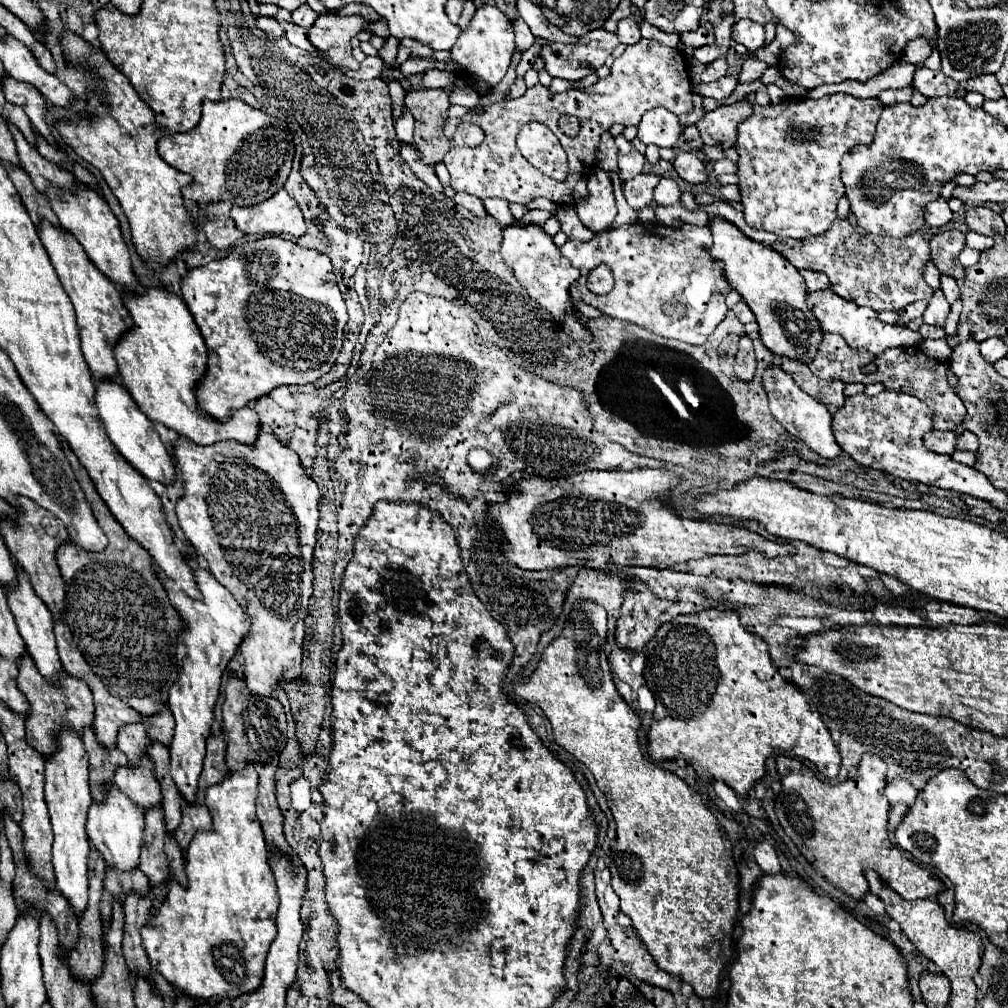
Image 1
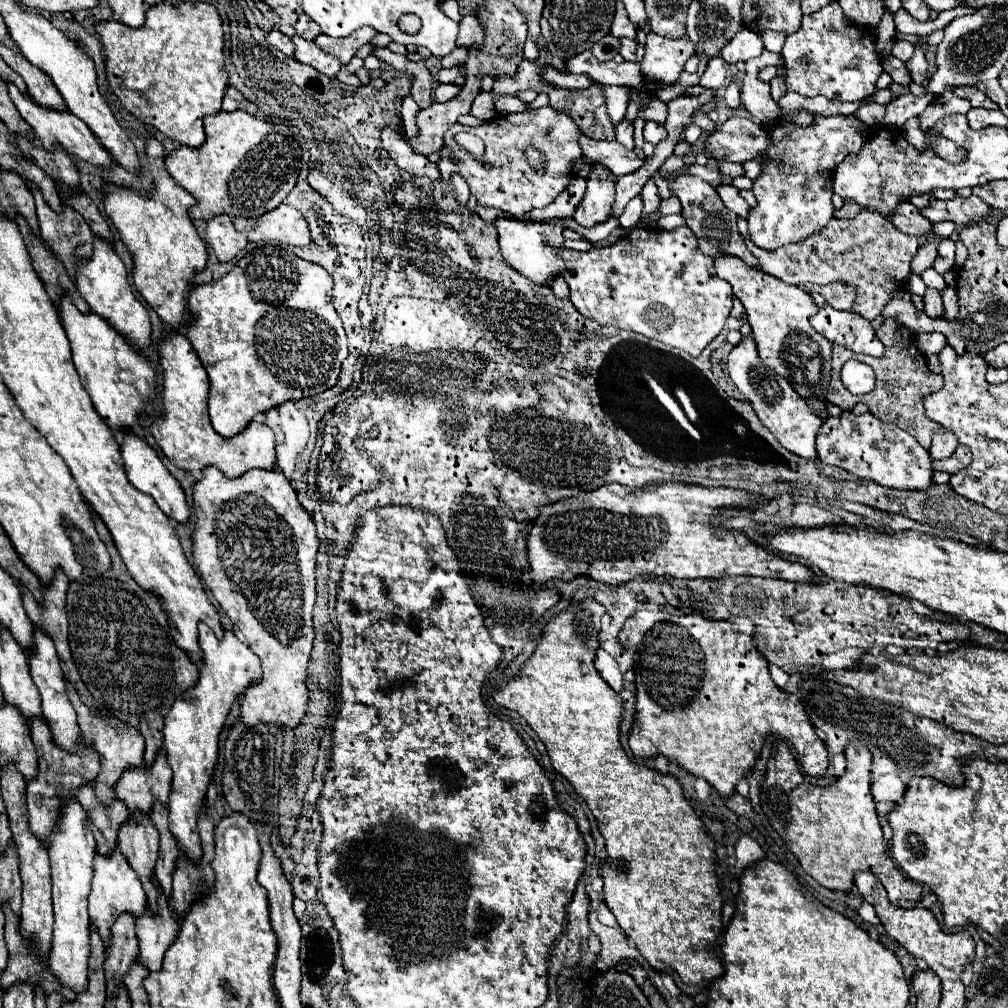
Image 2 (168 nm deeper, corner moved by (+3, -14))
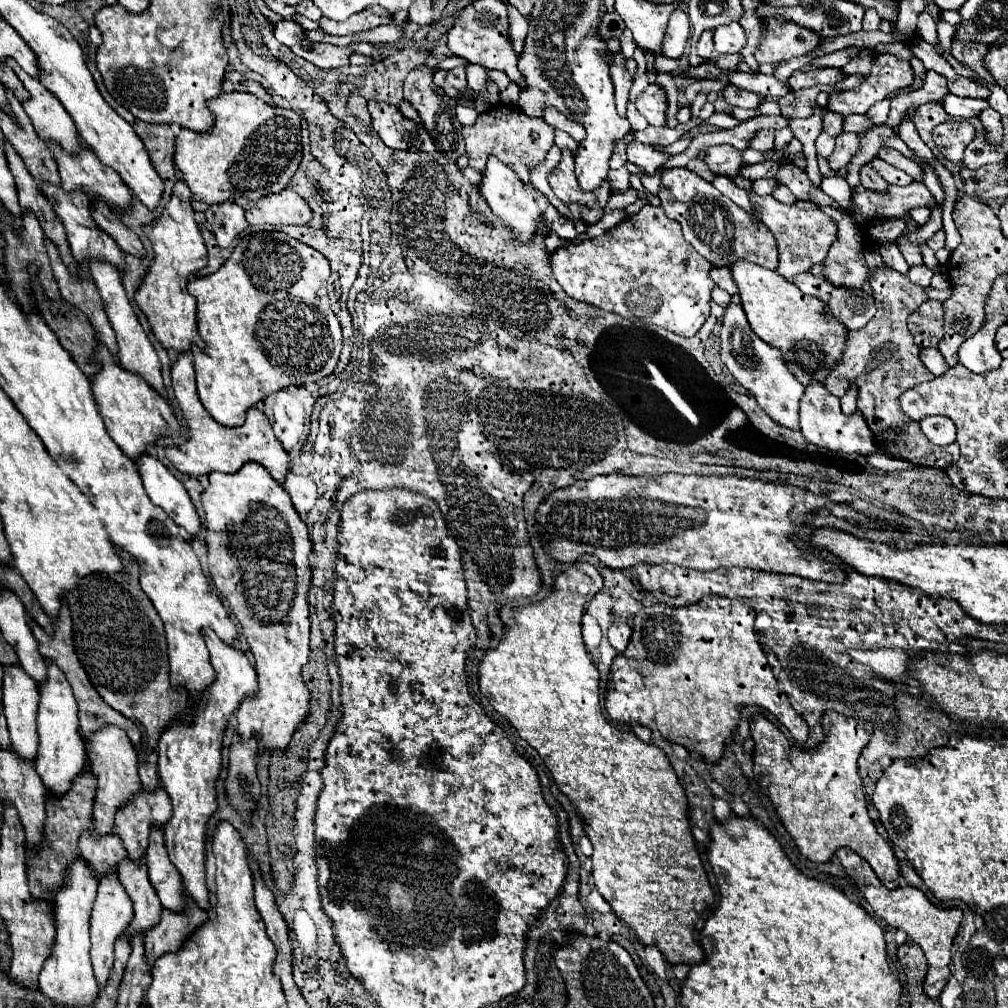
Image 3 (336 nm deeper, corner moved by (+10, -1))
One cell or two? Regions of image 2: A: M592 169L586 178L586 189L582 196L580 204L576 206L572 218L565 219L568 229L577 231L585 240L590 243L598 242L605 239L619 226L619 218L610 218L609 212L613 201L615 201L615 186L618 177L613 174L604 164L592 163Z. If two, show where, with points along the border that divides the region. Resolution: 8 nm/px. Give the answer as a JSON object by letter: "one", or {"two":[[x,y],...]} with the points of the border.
{"A":{"two":[[572,216],[578,223],[585,226],[592,226],[608,219]]}}

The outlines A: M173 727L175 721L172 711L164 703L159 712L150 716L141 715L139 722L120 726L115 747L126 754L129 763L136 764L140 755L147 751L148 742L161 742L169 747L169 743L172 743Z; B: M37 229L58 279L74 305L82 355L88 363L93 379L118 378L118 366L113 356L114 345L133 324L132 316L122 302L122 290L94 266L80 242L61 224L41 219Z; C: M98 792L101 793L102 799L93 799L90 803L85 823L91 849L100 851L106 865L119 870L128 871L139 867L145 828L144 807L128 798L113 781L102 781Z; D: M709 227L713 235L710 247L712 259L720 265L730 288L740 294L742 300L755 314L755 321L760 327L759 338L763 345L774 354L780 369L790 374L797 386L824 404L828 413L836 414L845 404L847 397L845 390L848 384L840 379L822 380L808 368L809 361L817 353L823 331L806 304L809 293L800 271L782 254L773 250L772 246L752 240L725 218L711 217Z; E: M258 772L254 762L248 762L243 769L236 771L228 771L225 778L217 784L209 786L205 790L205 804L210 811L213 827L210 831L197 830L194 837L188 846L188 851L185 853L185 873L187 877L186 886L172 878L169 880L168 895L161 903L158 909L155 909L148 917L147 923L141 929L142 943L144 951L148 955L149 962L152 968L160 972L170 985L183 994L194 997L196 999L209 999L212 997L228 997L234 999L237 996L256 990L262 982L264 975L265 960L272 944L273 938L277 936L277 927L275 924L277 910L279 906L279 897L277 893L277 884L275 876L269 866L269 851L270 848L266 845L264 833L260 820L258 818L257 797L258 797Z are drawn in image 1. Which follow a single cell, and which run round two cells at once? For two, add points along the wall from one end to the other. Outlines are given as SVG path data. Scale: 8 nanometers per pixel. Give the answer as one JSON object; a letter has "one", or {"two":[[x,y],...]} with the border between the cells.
{"A":"one","B":"one","C":"one","D":{"two":[[777,358],[785,355],[791,359],[802,361],[807,365]]},"E":"one"}

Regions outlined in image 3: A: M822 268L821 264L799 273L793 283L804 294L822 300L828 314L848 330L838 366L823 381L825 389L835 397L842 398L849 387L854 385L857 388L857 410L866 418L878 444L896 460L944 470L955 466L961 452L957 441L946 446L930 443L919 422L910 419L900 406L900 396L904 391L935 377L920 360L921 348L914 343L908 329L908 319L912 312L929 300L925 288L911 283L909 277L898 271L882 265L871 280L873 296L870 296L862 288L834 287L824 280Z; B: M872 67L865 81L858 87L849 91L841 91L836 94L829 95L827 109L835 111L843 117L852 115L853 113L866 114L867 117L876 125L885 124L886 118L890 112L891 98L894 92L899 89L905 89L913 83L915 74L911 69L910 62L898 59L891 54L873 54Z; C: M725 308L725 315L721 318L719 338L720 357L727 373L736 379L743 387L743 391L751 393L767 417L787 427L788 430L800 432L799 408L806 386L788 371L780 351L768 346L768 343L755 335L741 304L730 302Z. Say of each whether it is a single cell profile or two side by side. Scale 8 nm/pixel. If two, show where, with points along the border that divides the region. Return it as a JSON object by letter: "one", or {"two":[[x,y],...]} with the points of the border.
{"A":{"two":[[873,296],[875,310],[871,318],[862,328],[848,330]]},"B":{"two":[[891,97],[888,95],[879,100],[866,114]]},"C":"one"}

